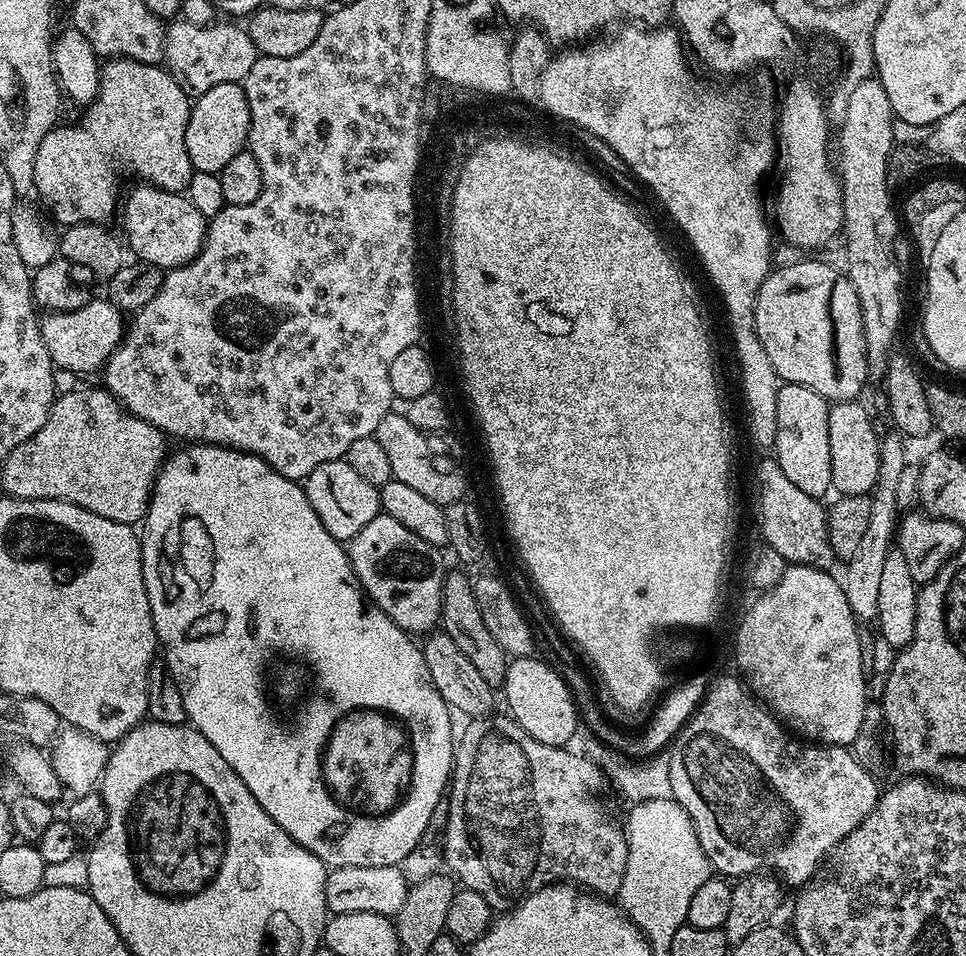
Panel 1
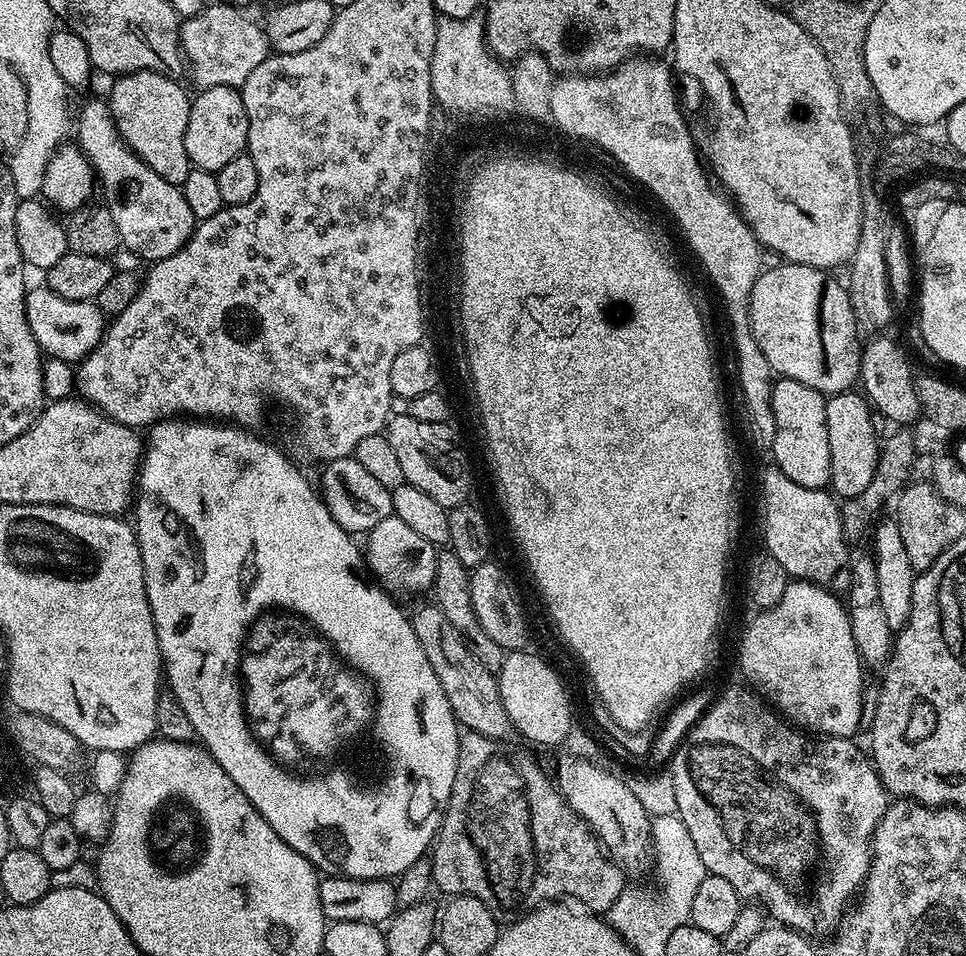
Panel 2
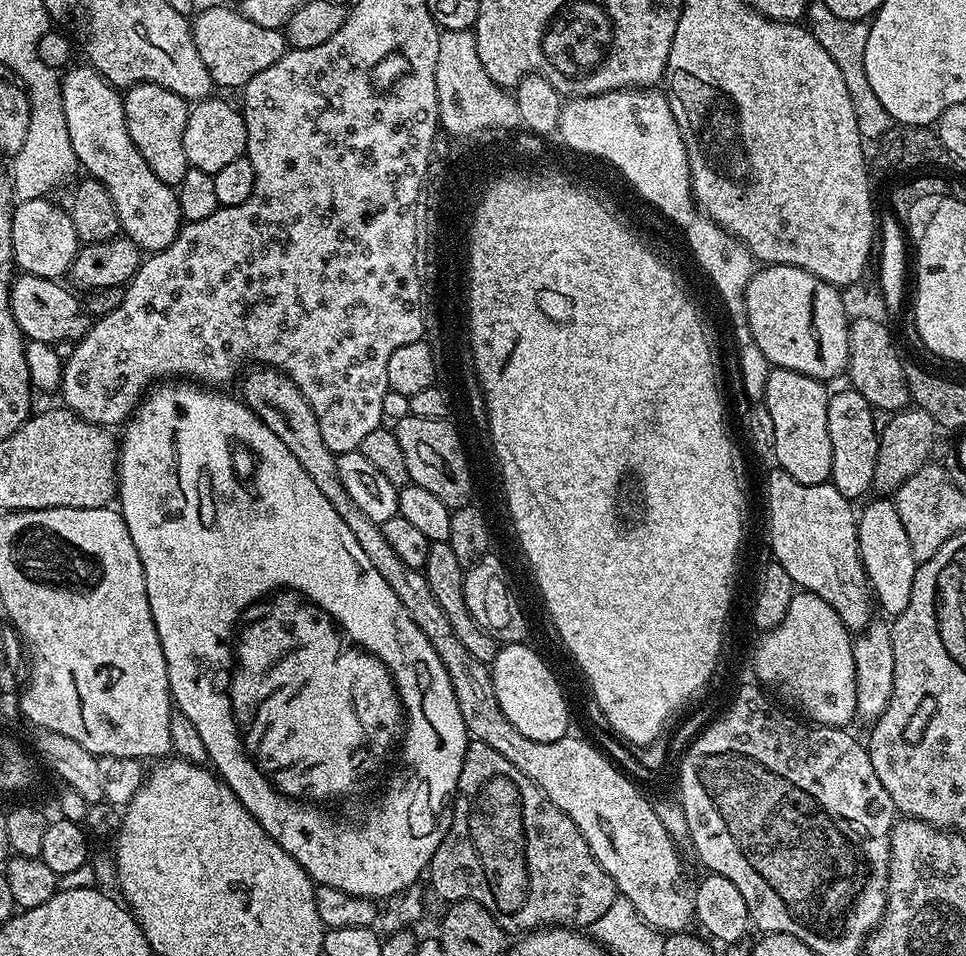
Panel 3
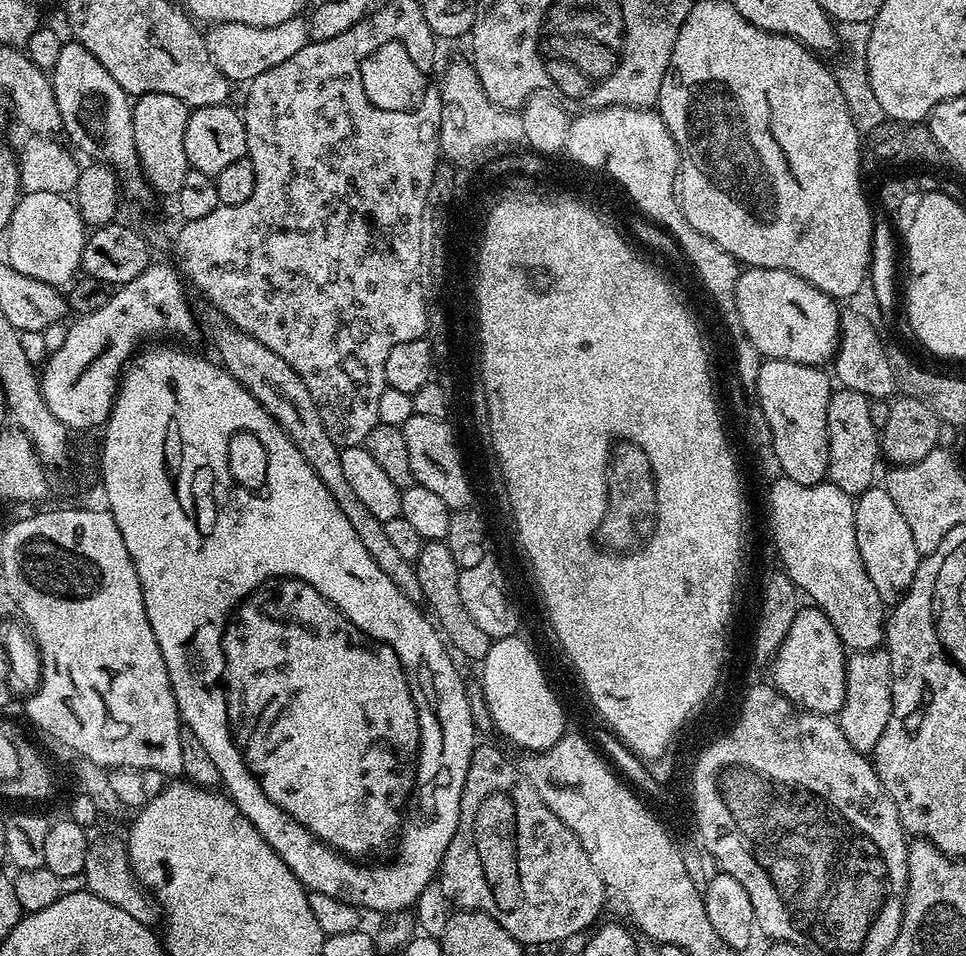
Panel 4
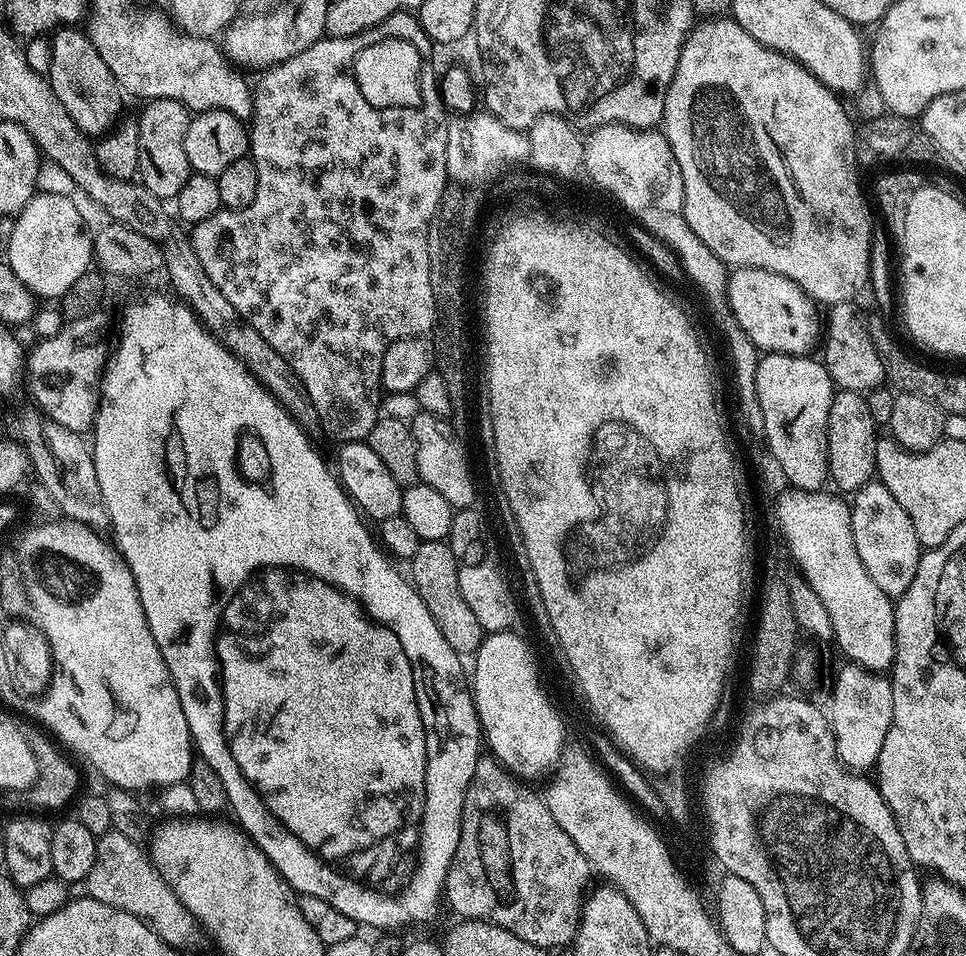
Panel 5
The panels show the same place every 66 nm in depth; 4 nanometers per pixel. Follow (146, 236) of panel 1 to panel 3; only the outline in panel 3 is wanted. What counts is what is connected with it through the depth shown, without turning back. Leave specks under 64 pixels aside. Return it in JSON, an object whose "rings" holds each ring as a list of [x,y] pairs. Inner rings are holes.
{"rings":[[[75,64],[63,73],[60,89],[66,130],[70,130],[70,146],[74,146],[77,165],[109,191],[114,210],[118,210],[121,233],[145,253],[161,252],[174,242],[182,227],[175,187],[162,182],[162,178],[150,170],[138,146],[134,146],[124,113],[123,95],[91,64]]]}

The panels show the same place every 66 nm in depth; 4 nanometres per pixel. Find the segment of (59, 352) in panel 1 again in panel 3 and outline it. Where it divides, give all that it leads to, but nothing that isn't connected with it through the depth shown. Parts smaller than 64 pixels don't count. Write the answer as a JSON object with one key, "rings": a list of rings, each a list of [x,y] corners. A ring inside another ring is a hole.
{"rings":[[[20,274],[13,279],[12,293],[10,294],[10,302],[8,303],[12,307],[12,313],[14,314],[14,320],[20,327],[20,333],[23,334],[28,340],[34,342],[46,342],[53,346],[60,346],[63,340],[69,340],[69,342],[75,342],[80,337],[85,336],[90,327],[90,317],[82,307],[81,297],[71,287],[63,288],[60,285],[59,279],[47,280],[41,276],[29,276],[27,274]]]}

